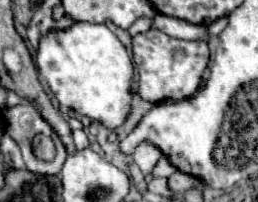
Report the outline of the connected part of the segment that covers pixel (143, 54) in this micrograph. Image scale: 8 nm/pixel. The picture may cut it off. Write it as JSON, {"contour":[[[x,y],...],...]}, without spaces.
{"contour":[[[150,29],[132,39],[132,59],[138,69],[138,85],[134,81],[132,95],[138,93],[144,101],[160,103],[166,99],[180,101],[196,93],[202,81],[202,73],[210,61],[210,49],[206,41],[182,41]]]}

